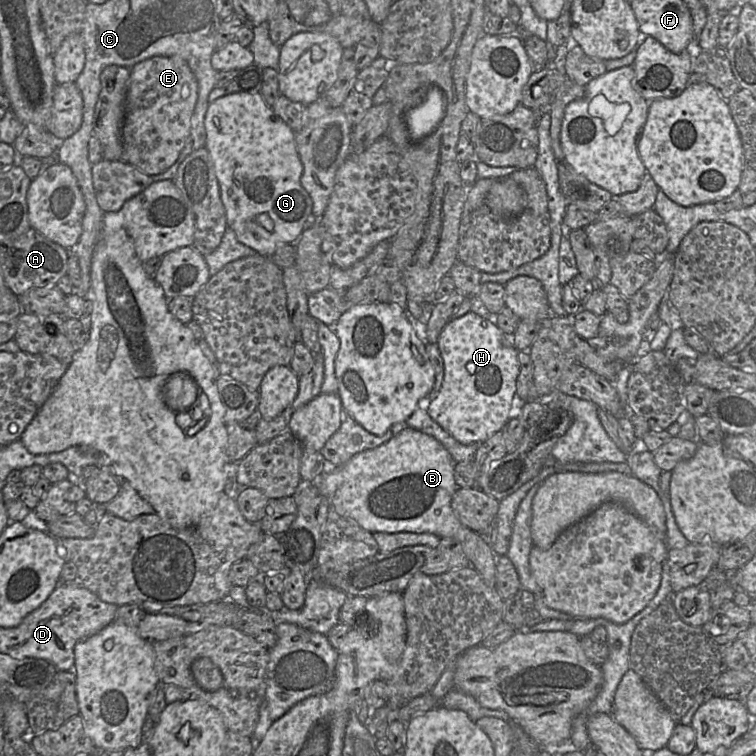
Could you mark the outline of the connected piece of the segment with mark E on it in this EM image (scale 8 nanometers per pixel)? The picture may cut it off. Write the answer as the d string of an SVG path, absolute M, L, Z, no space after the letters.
M154 56L132 66L121 133L121 160L149 176L171 167L187 141L197 98L197 79L188 64L178 56Z

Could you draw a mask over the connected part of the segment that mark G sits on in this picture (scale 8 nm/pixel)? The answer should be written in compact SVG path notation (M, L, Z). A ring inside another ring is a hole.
M245 92L232 93L209 103L204 118L204 126L206 131L205 148L209 152L219 183L220 197L226 211L227 225L235 232L237 240L240 243L254 249L258 254L269 258L274 255L276 248L280 244L295 244L313 218L312 200L307 191L301 185L303 164L298 154L295 132L274 113L273 108L269 107L265 103L260 93L249 94Z

